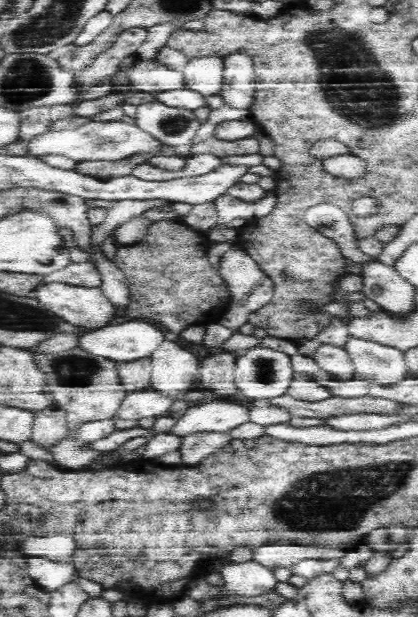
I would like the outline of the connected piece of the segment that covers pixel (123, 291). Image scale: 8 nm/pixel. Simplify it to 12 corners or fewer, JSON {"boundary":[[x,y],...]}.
{"boundary":[[93,257],[101,275],[100,289],[115,307],[127,307],[133,292],[123,271],[105,261]]}

